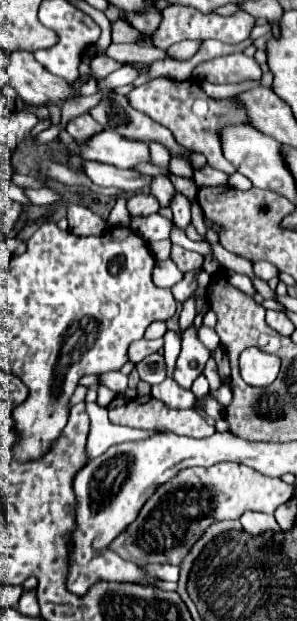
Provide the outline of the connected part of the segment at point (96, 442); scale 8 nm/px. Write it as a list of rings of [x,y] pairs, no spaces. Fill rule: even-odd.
[[[86,403],[88,415],[90,415],[90,435],[88,435],[88,461],[96,459],[102,455],[110,445],[118,445],[122,441],[136,441],[142,439],[144,435],[152,435],[154,431],[140,431],[140,429],[130,429],[124,425],[114,425],[108,418],[108,410],[98,407],[96,403]]]

